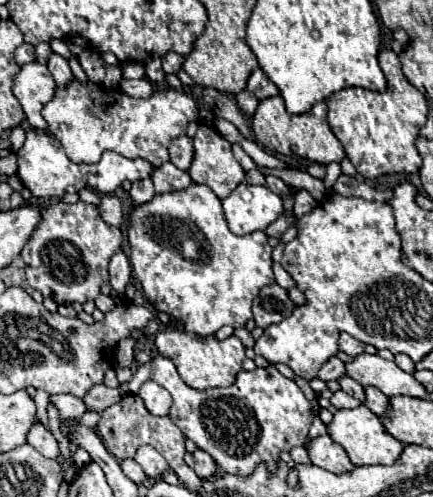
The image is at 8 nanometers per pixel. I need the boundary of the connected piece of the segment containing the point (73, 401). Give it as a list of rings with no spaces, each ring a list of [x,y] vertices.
[[[52,394],[50,402],[58,408],[60,420],[62,418],[78,418],[78,416],[82,416],[86,412],[84,402],[80,398],[76,398],[76,396],[70,396],[70,394]]]

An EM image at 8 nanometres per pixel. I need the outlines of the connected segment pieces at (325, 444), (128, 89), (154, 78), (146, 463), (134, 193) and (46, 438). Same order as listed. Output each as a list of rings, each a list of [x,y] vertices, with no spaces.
[[[328,434],[312,440],[308,446],[308,454],[314,466],[320,466],[328,472],[344,474],[354,470],[354,464],[350,462],[346,450],[340,444],[336,444]]]
[[[122,78],[122,80],[120,80],[120,90],[122,90],[124,94],[130,94],[130,98],[148,98],[148,96],[154,92],[152,84],[150,84],[146,78],[142,78],[142,80]]]
[[[154,58],[154,60],[150,60],[150,62],[146,64],[146,78],[148,78],[150,82],[154,82],[154,84],[162,84],[162,82],[164,82],[166,74],[164,74],[164,70],[162,70],[162,66],[160,66],[160,58]]]
[[[140,446],[134,460],[144,468],[146,476],[154,478],[154,480],[160,478],[170,468],[168,462],[164,460],[164,456],[156,448],[152,448],[152,446]]]
[[[150,178],[146,180],[138,180],[132,184],[130,188],[130,204],[132,206],[140,206],[140,204],[146,204],[150,202],[150,198],[154,198],[154,184]]]
[[[34,424],[28,434],[26,434],[26,442],[30,446],[34,446],[38,452],[42,452],[48,458],[58,460],[60,458],[60,446],[56,442],[56,438],[52,436],[52,432],[48,432],[42,424]]]

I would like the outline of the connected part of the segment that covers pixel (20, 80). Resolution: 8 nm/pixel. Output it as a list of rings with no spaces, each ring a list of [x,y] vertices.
[[[38,62],[24,64],[14,78],[14,96],[20,100],[26,120],[36,130],[46,130],[48,124],[42,116],[44,104],[54,98],[56,82],[46,66]]]

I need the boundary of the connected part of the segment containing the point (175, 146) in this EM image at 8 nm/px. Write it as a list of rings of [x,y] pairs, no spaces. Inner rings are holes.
[[[180,136],[180,138],[172,140],[172,144],[170,144],[170,162],[172,162],[176,168],[180,168],[180,170],[188,170],[192,158],[194,158],[192,138],[188,138],[188,136]]]

